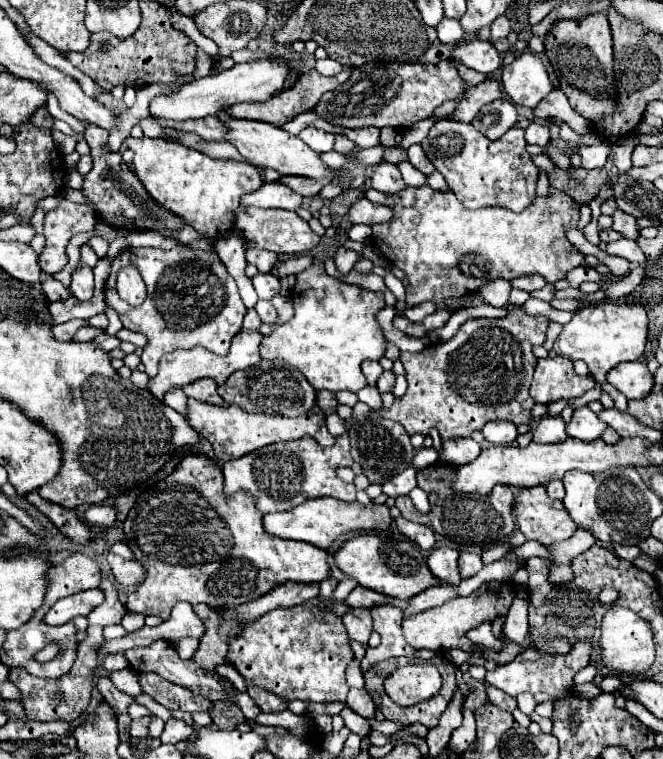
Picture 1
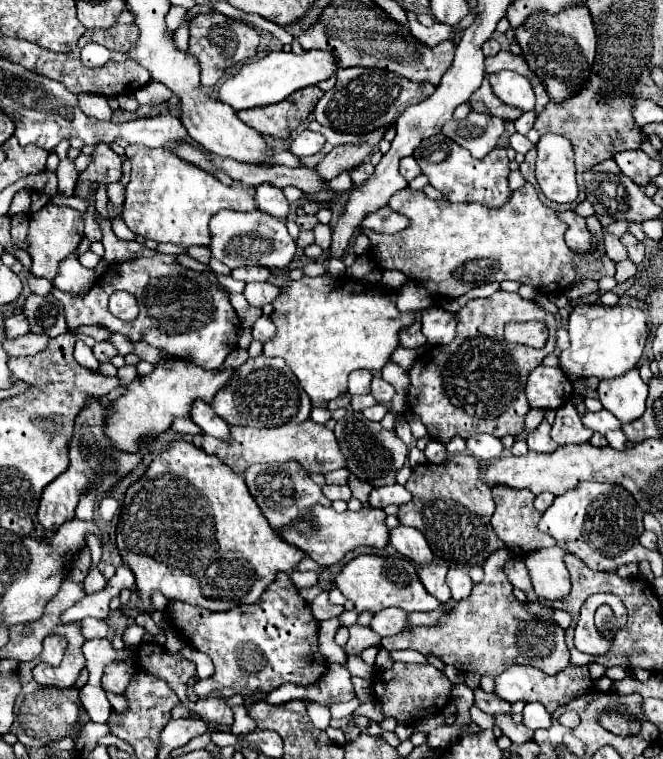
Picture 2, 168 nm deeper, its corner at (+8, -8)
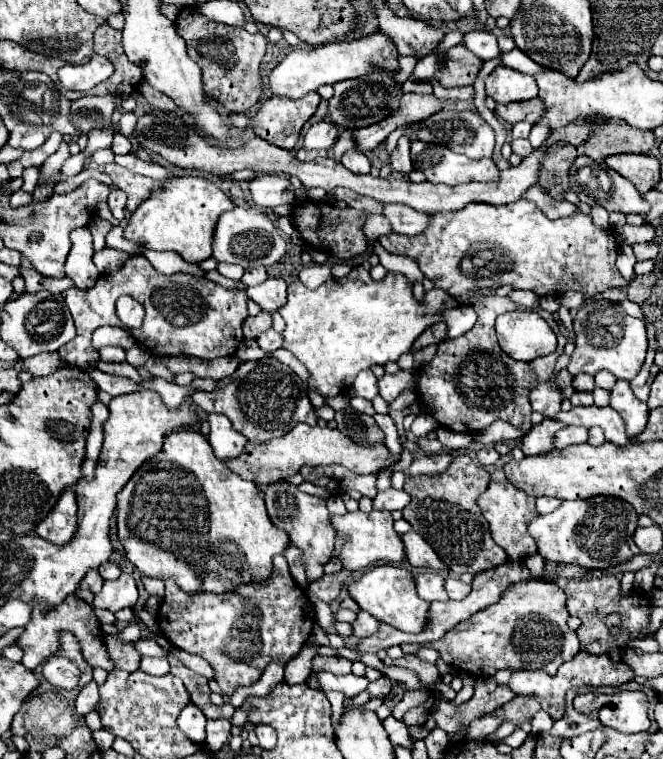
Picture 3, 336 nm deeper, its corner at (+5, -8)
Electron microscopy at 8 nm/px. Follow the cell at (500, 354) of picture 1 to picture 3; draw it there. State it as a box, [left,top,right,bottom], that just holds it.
[418,295,566,433]

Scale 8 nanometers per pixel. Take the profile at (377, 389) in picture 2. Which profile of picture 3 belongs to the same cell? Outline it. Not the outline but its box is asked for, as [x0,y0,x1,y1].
[378,371,416,403]

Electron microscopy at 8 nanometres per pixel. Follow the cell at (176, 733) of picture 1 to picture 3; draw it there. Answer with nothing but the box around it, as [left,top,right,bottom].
[178,705,206,743]

